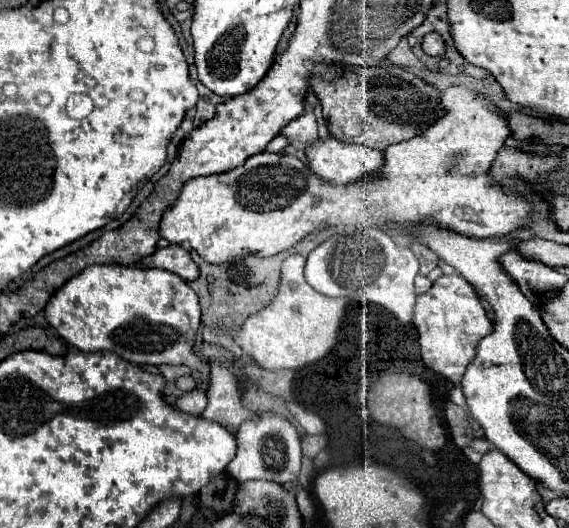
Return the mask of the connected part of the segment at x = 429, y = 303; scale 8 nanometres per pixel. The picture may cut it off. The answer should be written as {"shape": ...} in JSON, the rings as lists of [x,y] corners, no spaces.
{"shape":[[[452,274],[440,276],[438,280],[440,282],[436,282],[426,294],[418,296],[412,312],[412,324],[418,330],[418,344],[424,364],[436,374],[452,382],[460,382],[468,362],[472,362],[476,356],[474,352],[478,342],[488,336],[494,326],[480,303],[478,292],[466,278]]]}

